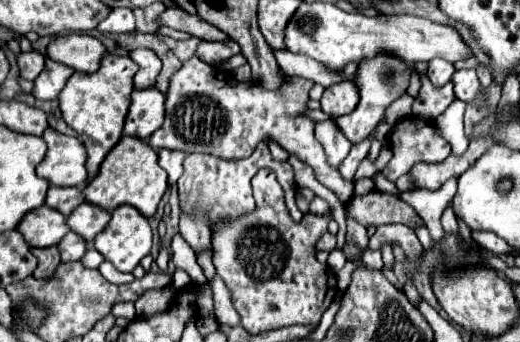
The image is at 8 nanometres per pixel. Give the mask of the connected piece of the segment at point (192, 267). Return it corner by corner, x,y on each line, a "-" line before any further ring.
179,233
171,239
171,261
177,269
187,271
195,285
203,285
207,281
199,263
197,263
197,259
195,259
193,249
187,245
187,241

